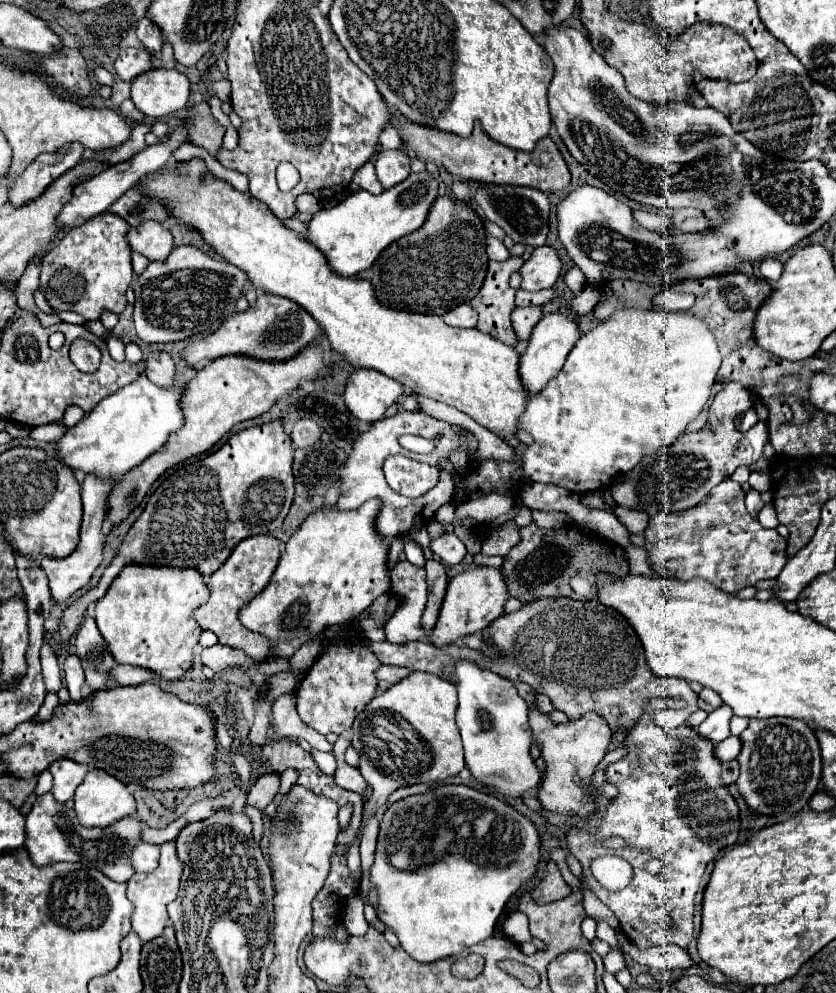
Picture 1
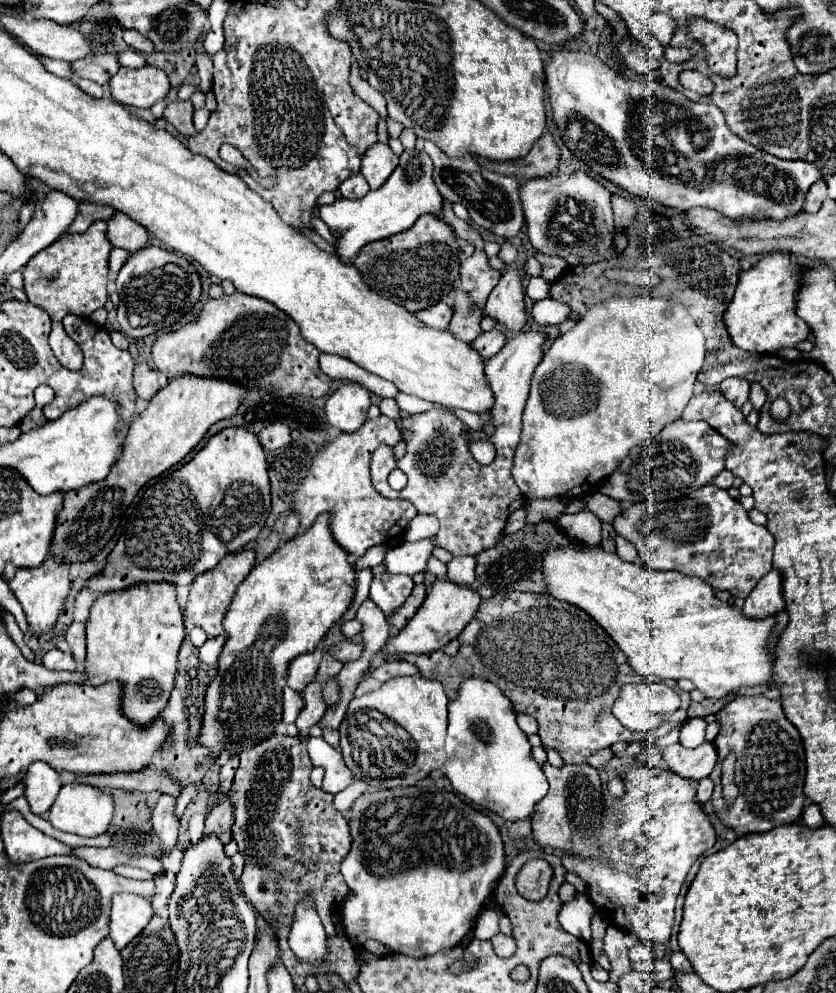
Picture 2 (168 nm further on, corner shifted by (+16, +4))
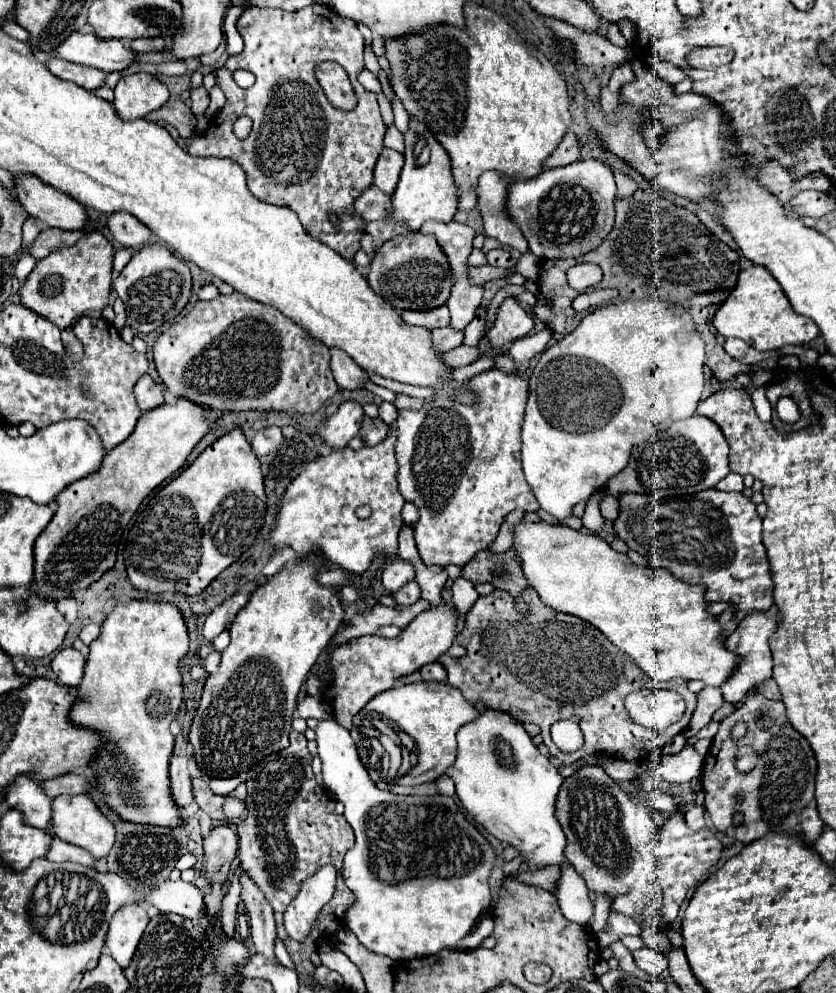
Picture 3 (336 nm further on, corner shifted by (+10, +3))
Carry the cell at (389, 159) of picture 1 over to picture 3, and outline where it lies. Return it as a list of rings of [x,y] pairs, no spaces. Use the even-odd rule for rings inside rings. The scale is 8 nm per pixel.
[[[384,148],[374,168],[374,186],[378,186],[384,194],[392,196],[400,178],[402,164],[404,164],[404,156],[400,152]]]

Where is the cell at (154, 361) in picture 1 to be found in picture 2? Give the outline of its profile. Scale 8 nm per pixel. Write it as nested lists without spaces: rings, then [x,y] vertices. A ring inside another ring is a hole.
[[[140,361],[134,367],[134,389],[136,389],[136,395],[144,401],[148,401],[160,389],[156,369],[152,369],[146,361]]]

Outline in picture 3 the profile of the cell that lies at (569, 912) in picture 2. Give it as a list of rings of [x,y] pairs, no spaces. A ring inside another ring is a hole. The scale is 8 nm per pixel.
[[[486,710],[480,714],[478,720],[462,726],[458,730],[458,756],[454,762],[454,774],[456,782],[456,796],[460,798],[464,810],[480,824],[484,826],[494,838],[500,842],[506,842],[518,850],[520,856],[532,866],[532,868],[546,868],[546,866],[558,866],[560,878],[554,888],[554,896],[558,900],[558,906],[562,908],[562,914],[582,926],[588,926],[594,906],[590,902],[590,892],[584,884],[584,880],[578,876],[574,866],[564,856],[566,848],[566,834],[556,818],[556,796],[564,782],[564,776],[558,774],[554,764],[540,754],[540,750],[532,744],[532,738],[524,730],[522,724],[512,720],[512,716],[504,716],[504,712]]]

